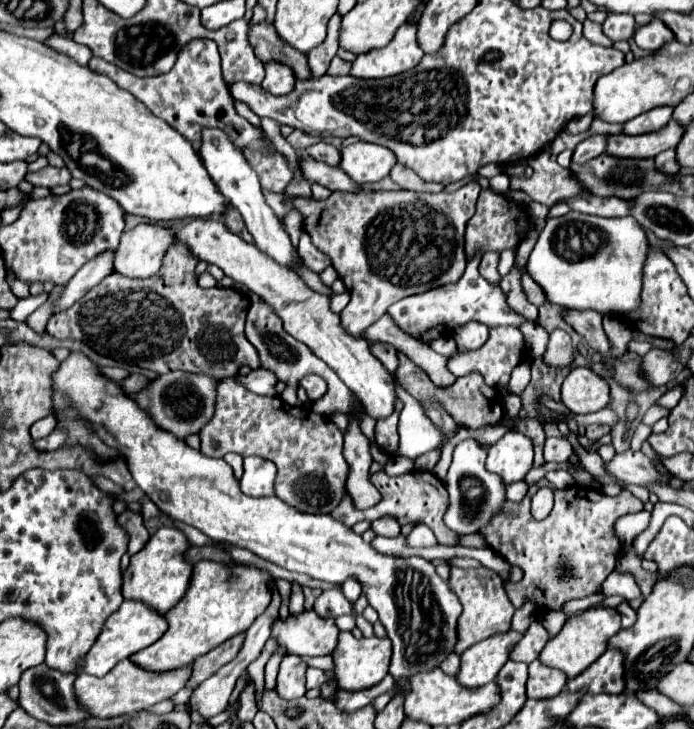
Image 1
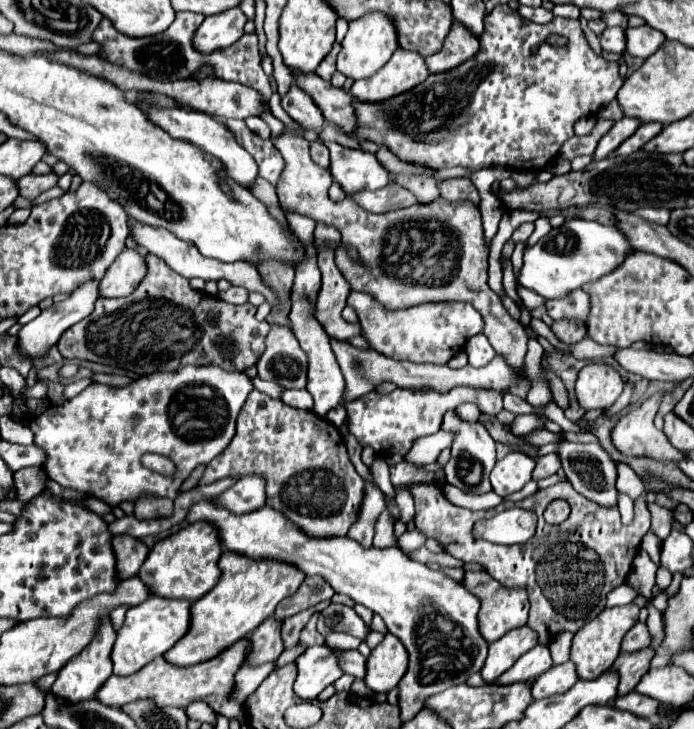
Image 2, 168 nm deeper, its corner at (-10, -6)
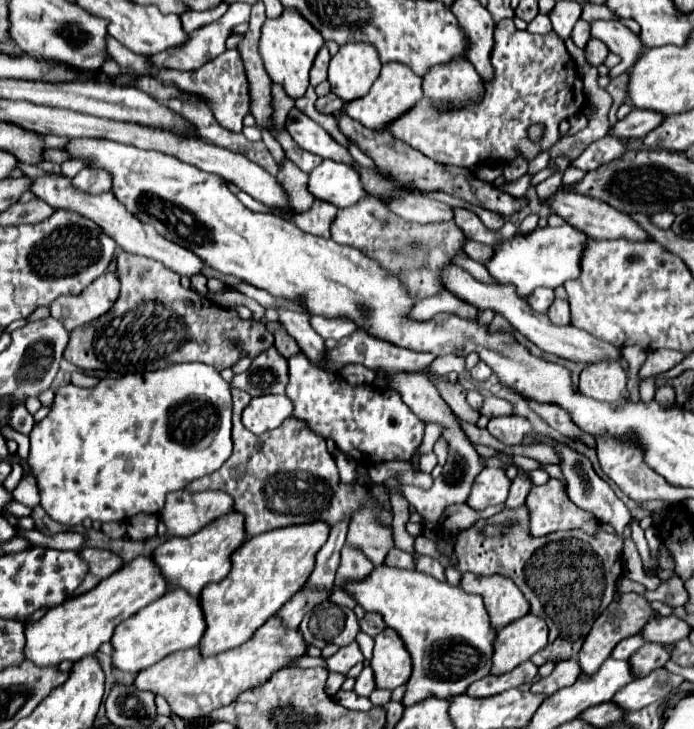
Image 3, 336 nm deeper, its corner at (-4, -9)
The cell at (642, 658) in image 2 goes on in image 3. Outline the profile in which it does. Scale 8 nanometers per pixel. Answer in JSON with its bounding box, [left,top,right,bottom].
[630,643,670,679]

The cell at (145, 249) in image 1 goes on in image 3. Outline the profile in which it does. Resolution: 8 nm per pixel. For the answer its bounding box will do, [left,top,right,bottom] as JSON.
[50,271,120,331]

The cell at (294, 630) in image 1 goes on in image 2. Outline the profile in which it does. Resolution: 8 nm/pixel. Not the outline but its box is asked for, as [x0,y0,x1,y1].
[338,650,366,680]

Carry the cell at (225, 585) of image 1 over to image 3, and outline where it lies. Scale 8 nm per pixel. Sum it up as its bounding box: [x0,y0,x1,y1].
[198,521,328,657]

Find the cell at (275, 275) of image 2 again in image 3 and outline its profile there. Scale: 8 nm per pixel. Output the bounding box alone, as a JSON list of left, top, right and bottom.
[266,321,300,357]

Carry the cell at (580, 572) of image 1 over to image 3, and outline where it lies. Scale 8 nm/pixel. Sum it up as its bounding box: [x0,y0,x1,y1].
[454,505,624,667]

